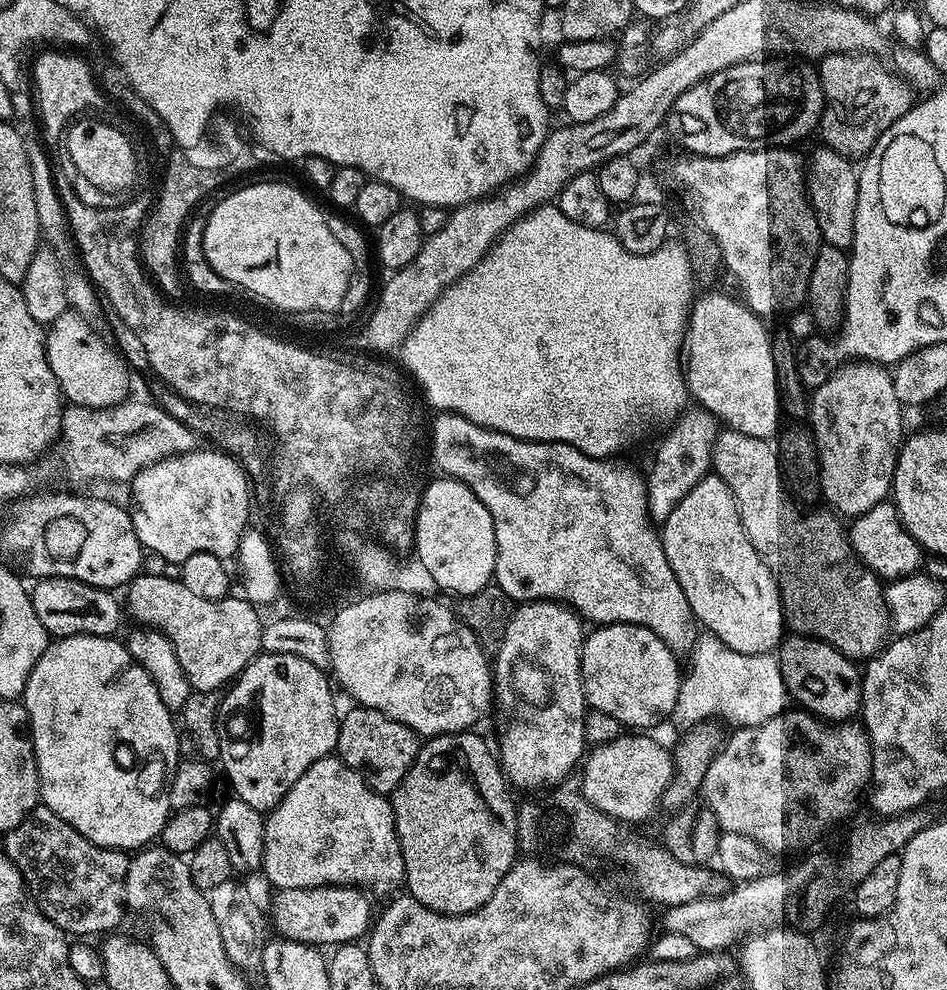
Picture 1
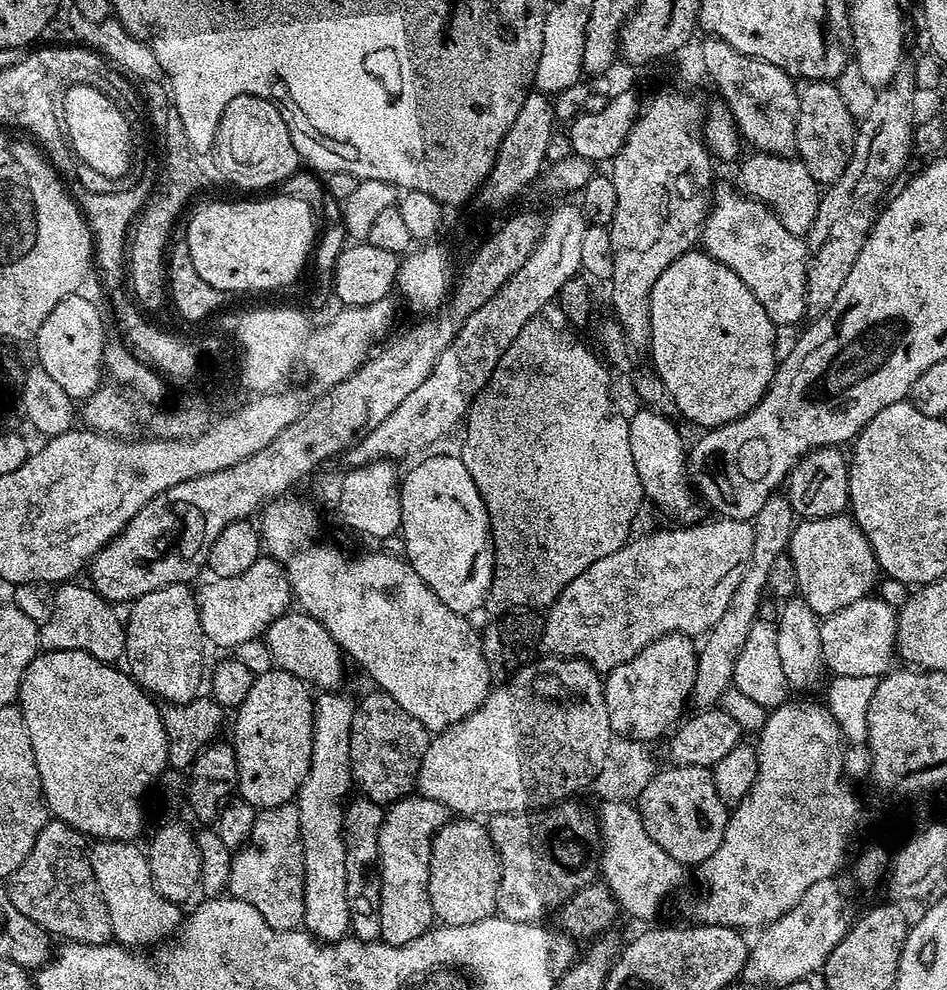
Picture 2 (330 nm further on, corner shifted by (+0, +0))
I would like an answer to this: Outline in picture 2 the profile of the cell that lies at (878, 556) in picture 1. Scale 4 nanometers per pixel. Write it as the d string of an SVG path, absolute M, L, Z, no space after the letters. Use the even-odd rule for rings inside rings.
M848 514L818 520L800 520L792 529L787 555L792 557L799 597L802 597L809 604L810 610L820 618L833 616L846 606L865 599L871 593L868 591L871 588L873 591L877 587L878 577L881 575L880 566L876 563L876 555L866 534Z

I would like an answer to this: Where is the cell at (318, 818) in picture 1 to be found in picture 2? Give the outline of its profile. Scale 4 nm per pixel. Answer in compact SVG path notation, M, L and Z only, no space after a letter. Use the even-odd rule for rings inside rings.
M295 803L257 811L248 843L232 857L227 891L250 902L275 932L291 932L304 923L304 851Z

